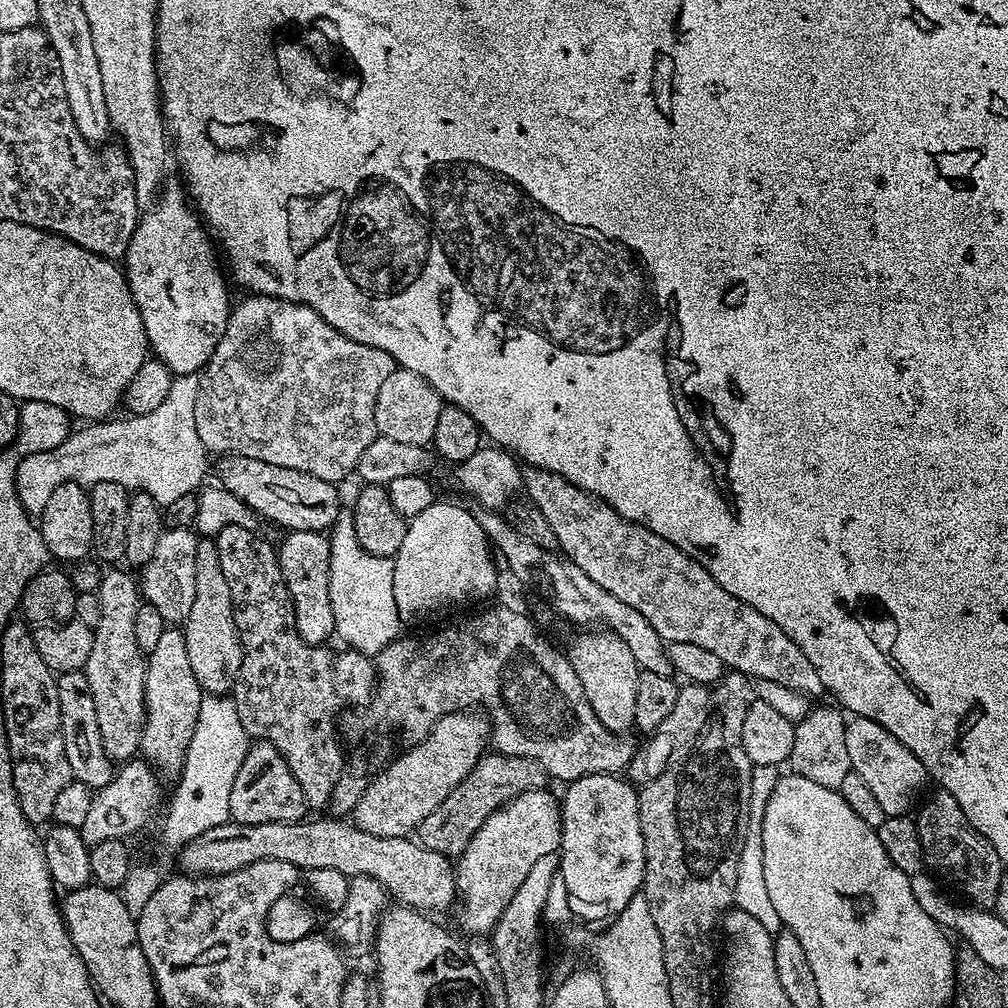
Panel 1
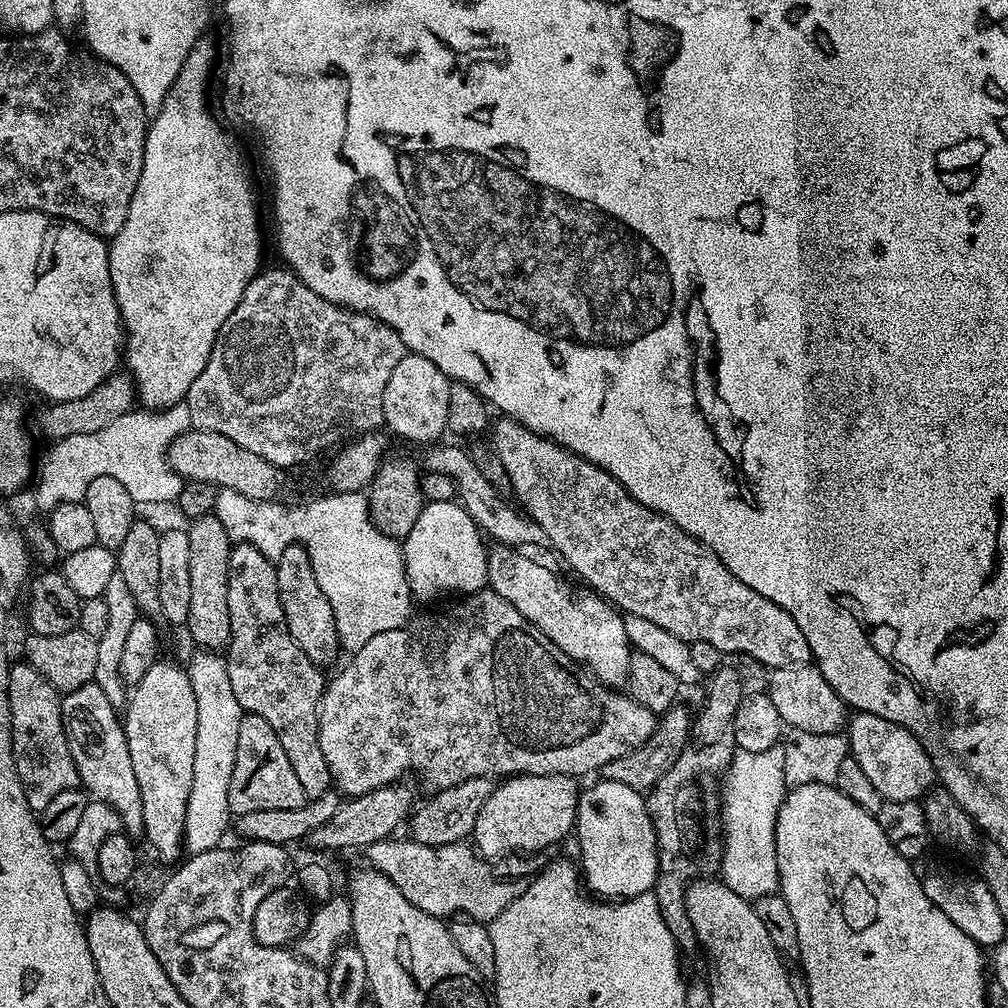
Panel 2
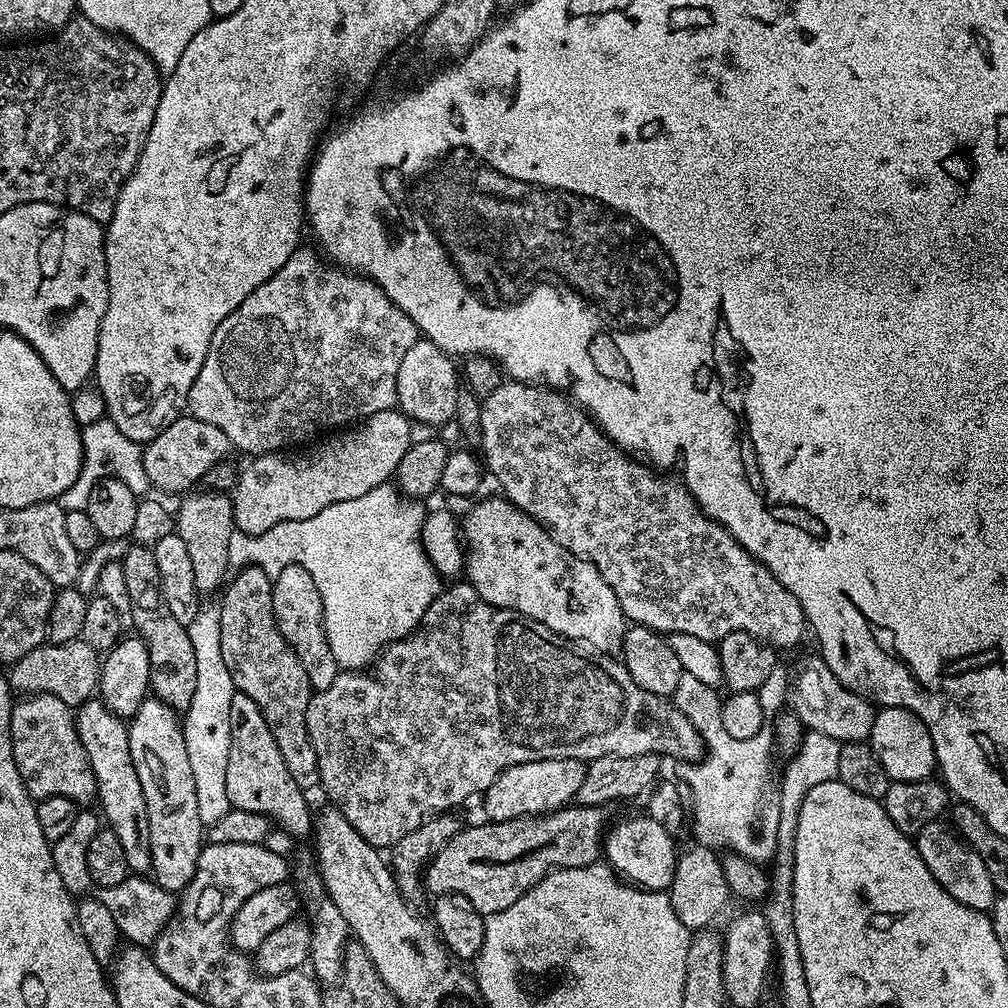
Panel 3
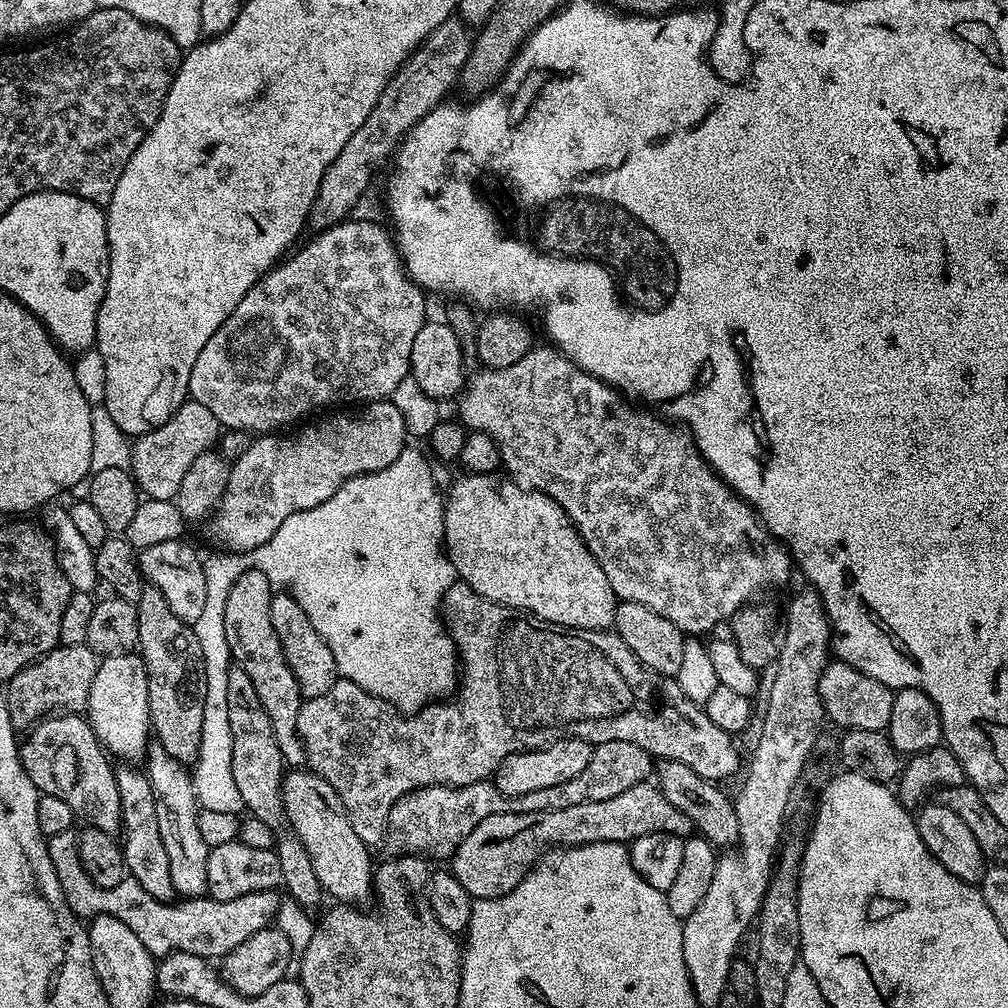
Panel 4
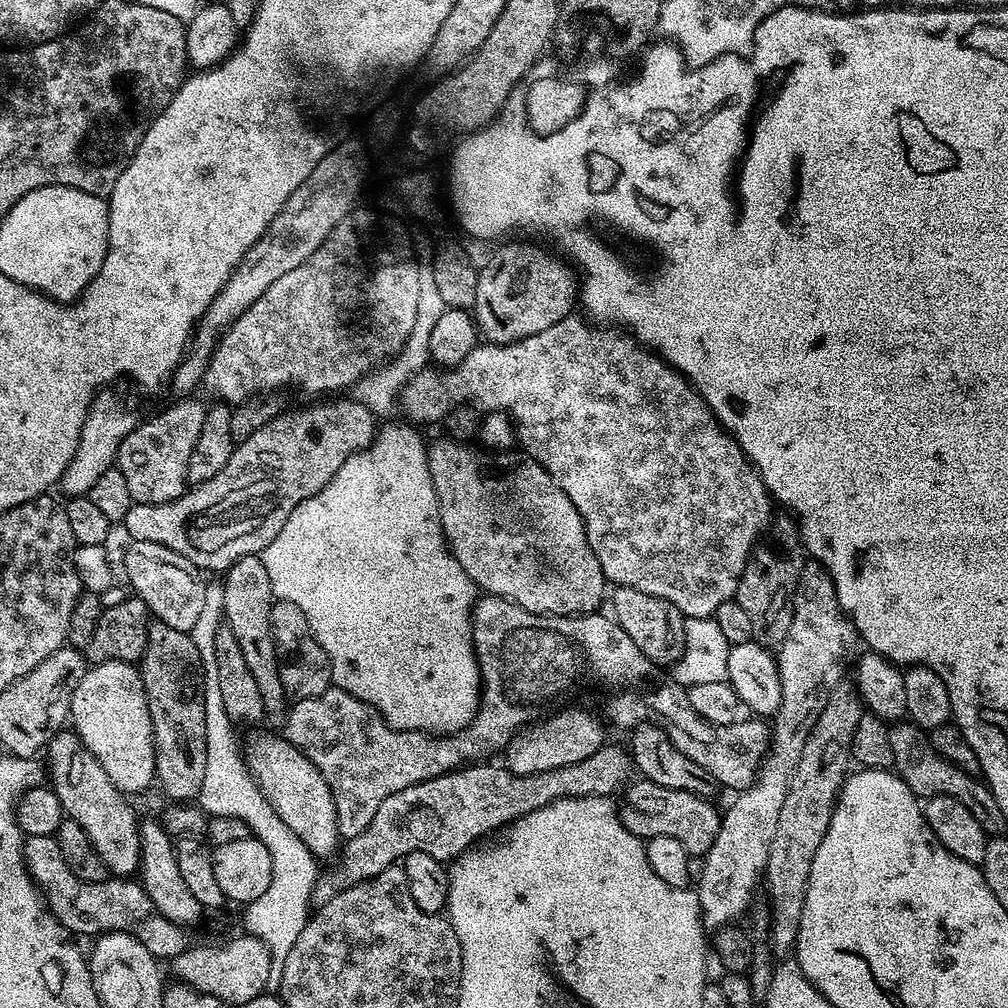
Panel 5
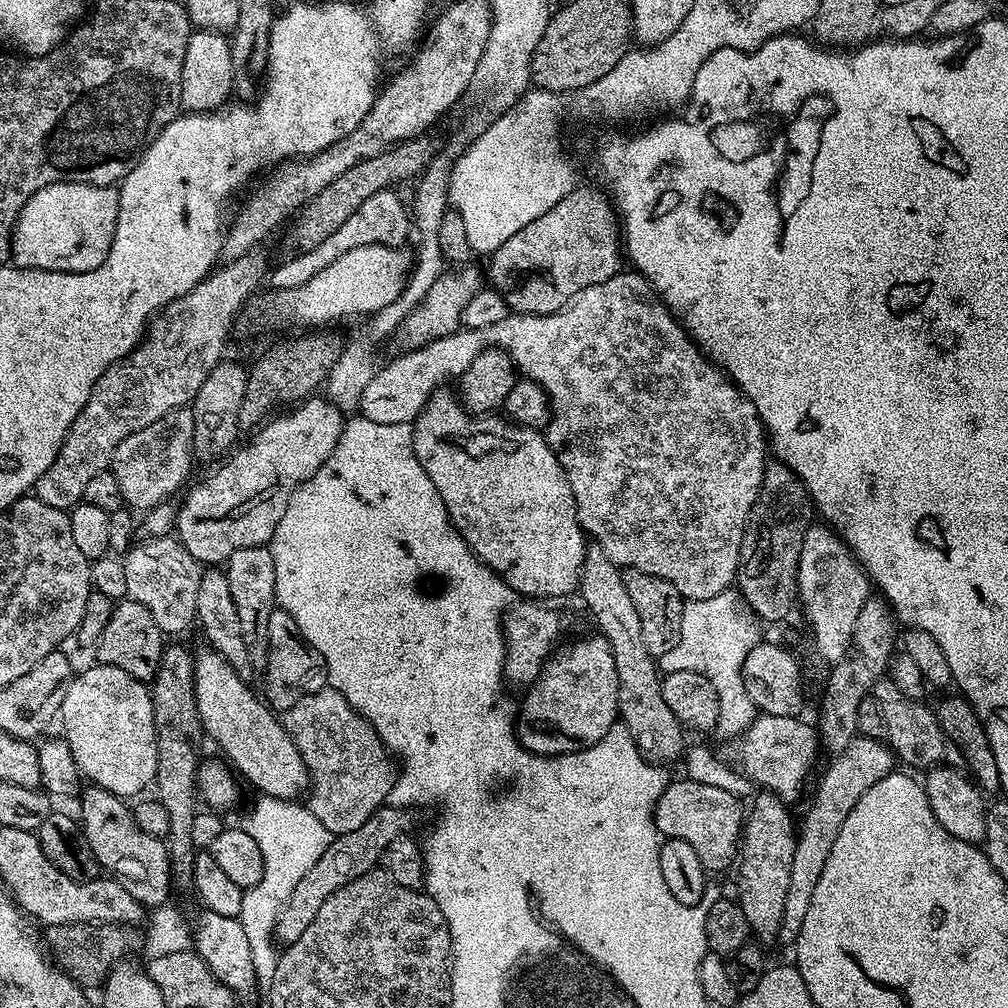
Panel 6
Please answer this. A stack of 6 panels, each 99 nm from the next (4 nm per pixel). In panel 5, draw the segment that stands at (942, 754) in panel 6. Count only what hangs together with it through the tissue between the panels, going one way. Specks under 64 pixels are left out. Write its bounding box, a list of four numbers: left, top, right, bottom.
[888,722,1006,834]

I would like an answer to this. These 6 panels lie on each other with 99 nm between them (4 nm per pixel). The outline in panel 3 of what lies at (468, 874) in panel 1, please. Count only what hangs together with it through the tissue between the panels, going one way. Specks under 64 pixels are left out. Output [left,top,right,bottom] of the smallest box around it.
[483,758,586,821]

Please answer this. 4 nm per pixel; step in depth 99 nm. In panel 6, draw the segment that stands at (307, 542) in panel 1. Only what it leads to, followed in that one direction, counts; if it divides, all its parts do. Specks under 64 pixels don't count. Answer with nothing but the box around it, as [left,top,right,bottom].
[263,606,328,714]

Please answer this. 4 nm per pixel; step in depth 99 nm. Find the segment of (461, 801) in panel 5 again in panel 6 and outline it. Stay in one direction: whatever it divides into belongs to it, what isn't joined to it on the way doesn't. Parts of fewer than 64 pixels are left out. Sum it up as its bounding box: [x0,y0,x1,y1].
[275,806,409,946]

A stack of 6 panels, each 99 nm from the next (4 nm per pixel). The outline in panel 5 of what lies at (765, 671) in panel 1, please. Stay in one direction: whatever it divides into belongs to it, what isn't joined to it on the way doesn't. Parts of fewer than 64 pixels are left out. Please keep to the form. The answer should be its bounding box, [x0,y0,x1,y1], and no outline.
[398,314,773,618]

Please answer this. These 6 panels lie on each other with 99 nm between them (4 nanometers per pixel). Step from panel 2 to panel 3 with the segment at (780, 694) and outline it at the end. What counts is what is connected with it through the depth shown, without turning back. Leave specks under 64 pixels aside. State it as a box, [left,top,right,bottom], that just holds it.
[790,655,876,743]

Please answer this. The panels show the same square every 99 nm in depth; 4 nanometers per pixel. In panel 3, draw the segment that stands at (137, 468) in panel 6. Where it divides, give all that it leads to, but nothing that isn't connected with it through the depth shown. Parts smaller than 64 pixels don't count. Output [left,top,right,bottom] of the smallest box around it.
[142,414,233,494]

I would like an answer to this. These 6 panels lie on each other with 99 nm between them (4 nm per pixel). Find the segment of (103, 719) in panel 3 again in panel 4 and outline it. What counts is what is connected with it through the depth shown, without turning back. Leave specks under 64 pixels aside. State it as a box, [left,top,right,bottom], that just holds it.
[116,766,176,901]

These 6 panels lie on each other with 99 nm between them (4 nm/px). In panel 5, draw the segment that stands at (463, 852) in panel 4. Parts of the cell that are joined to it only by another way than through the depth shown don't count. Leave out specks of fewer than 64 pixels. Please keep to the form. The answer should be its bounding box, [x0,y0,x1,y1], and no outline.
[618,778,721,858]

